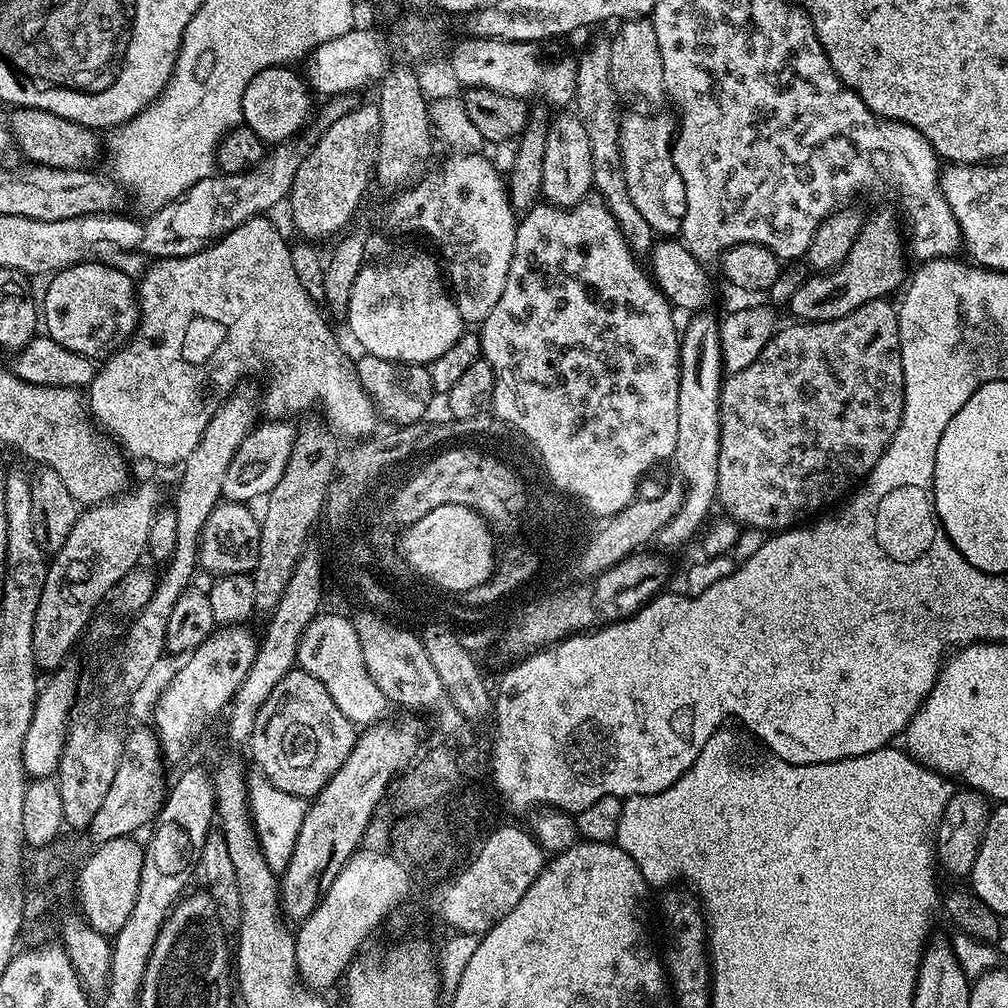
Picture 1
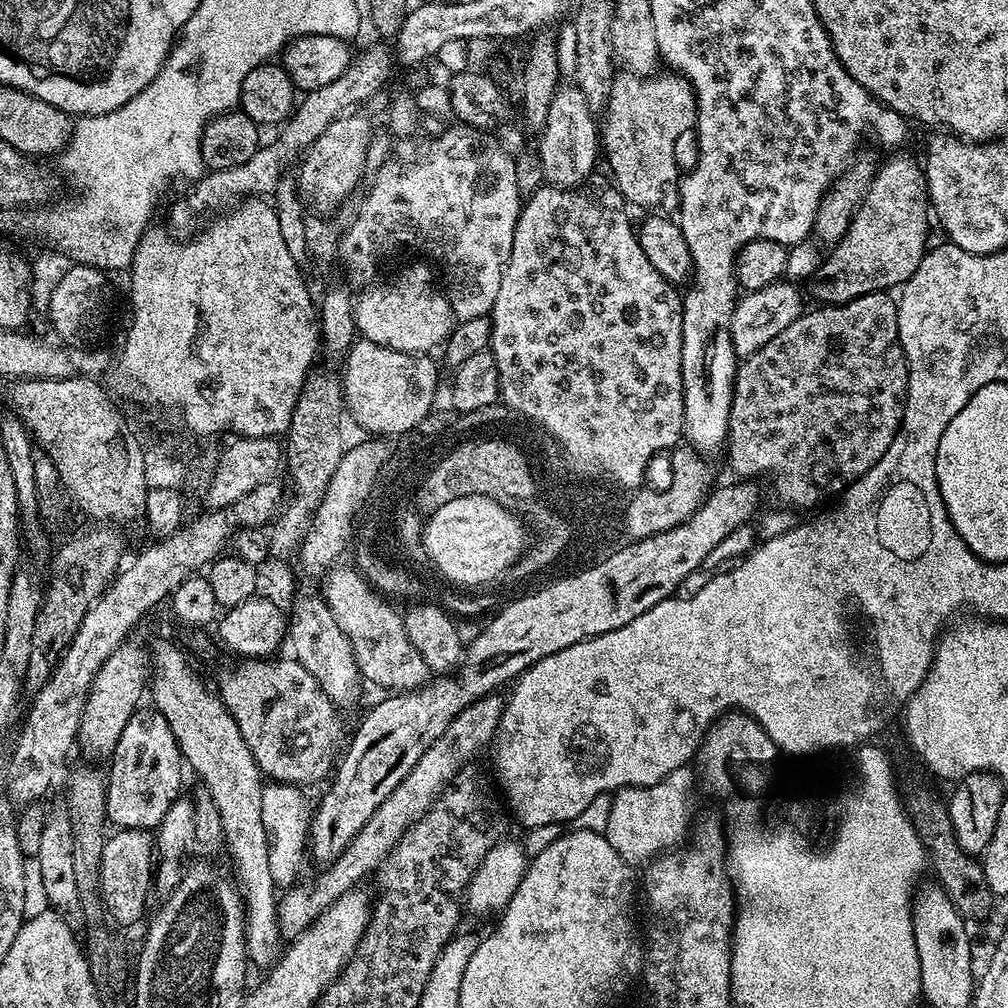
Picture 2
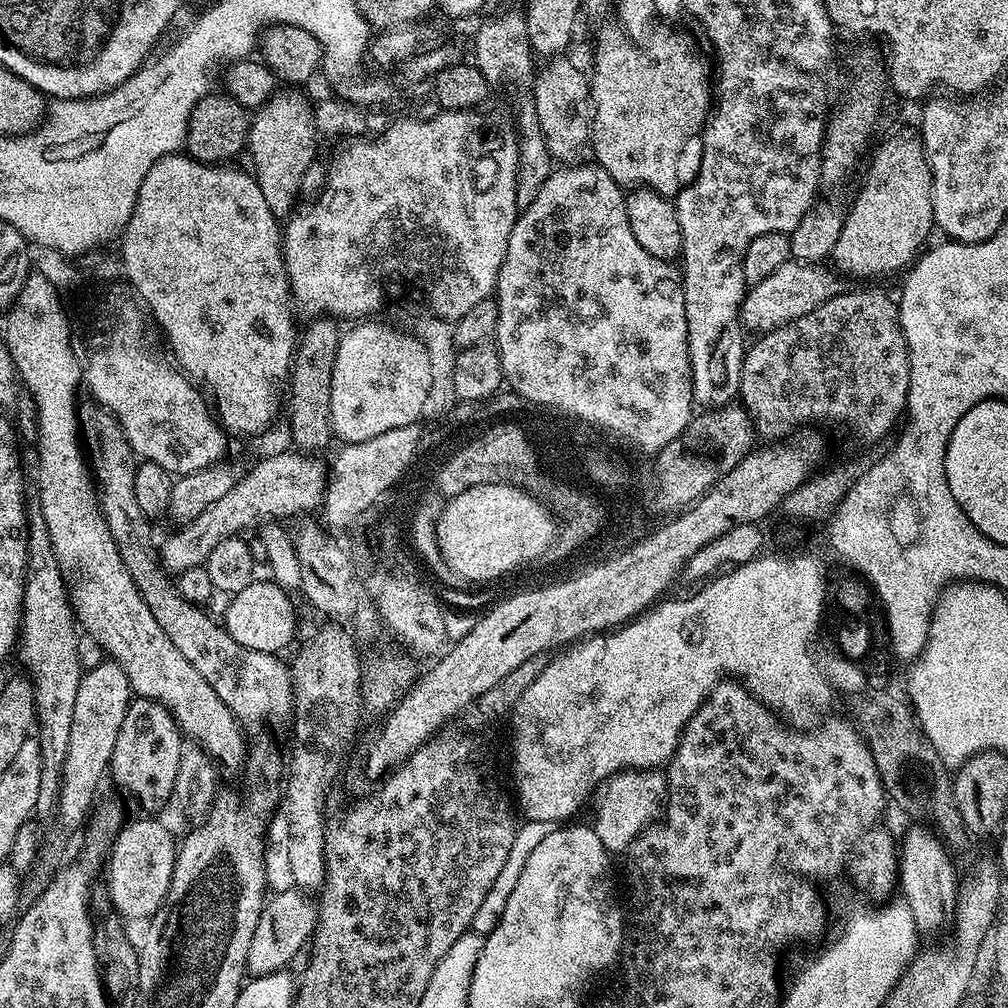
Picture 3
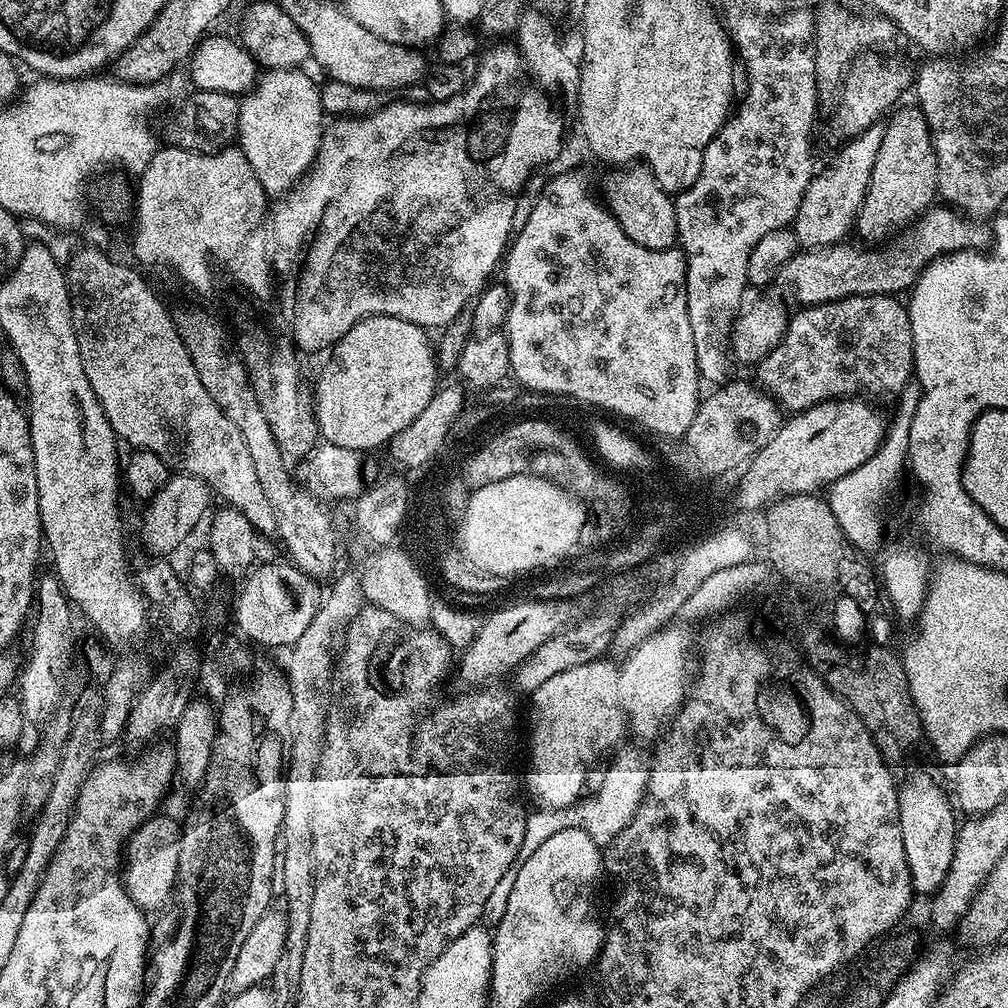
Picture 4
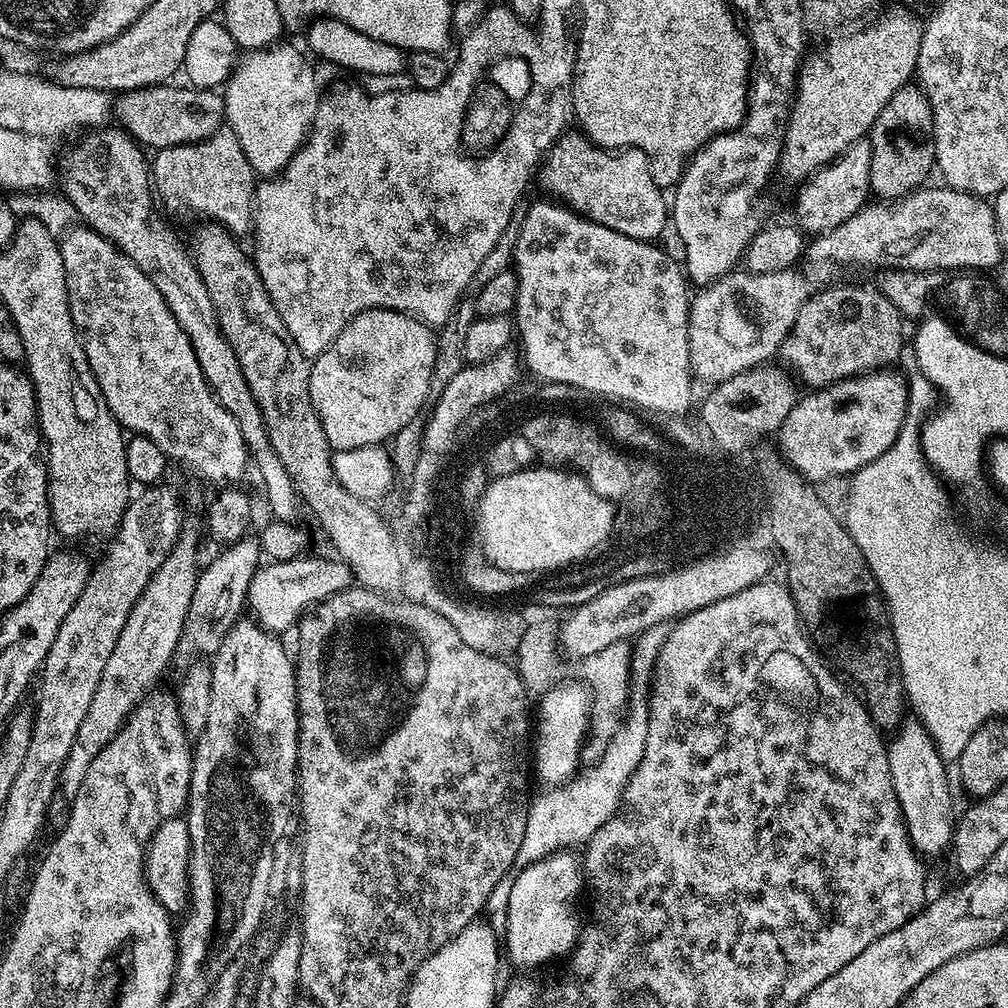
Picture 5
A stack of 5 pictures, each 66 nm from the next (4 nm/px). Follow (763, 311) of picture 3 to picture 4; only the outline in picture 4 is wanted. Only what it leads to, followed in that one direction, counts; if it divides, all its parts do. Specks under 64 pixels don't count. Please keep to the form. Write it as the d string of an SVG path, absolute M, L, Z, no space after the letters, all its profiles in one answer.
M951 206L939 207L928 208L887 246L855 248L854 245L848 244L849 242L841 242L825 248L797 251L796 256L790 258L786 266L782 266L778 284L781 284L800 306L825 304L851 296L900 294L903 288L904 291L911 289L916 277L931 260L946 256L949 252L984 250L989 247L990 232L989 229L988 232L984 229L983 223L969 222Z

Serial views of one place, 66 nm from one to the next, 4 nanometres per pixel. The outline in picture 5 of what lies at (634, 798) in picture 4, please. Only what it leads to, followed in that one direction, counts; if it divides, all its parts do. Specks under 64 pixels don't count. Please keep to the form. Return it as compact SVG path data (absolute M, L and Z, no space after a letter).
M659 624L650 630L641 632L635 637L632 644L632 664L630 667L630 695L628 698L628 710L624 717L624 722L619 730L610 738L610 742L599 753L600 761L597 762L596 768L588 768L577 771L576 775L568 781L567 784L561 784L553 787L545 796L540 796L531 801L528 817L526 818L526 834L522 834L522 846L518 846L518 858L515 862L517 869L526 868L538 862L542 858L552 855L554 852L571 849L572 844L577 846L583 845L593 834L599 830L611 816L615 816L623 799L624 787L628 784L628 779L638 770L638 762L642 762L644 757L644 746L646 744L646 730L648 729L648 706L645 700L646 684L640 679L644 674L649 673L650 667L655 663L660 648L664 645L664 639L668 636L669 625Z

